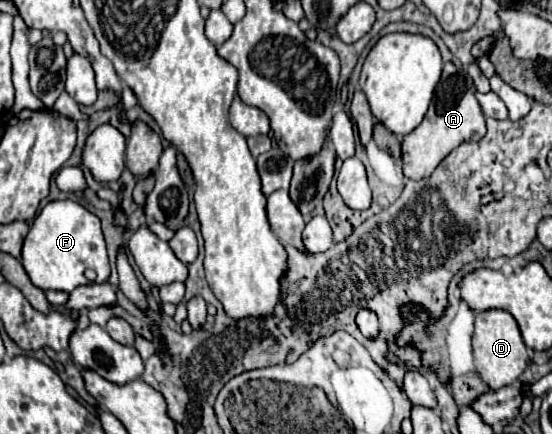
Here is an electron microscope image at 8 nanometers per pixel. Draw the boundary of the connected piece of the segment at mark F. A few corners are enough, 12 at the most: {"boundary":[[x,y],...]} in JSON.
{"boundary":[[48,202],[22,264],[42,290],[110,278],[100,220],[78,202]]}

